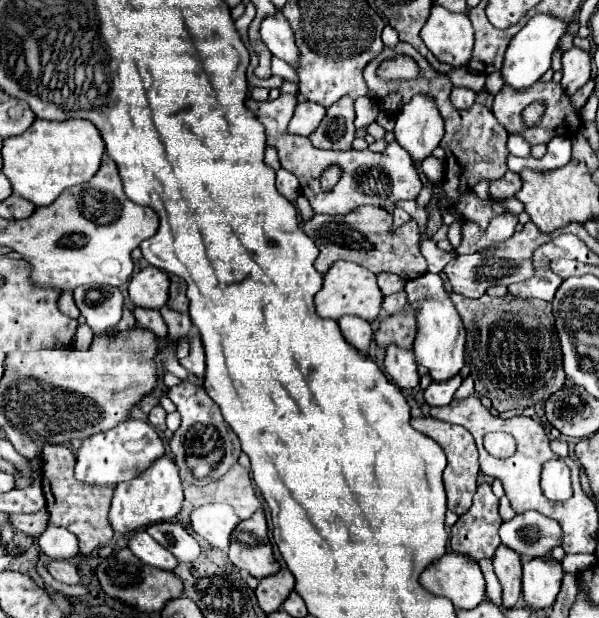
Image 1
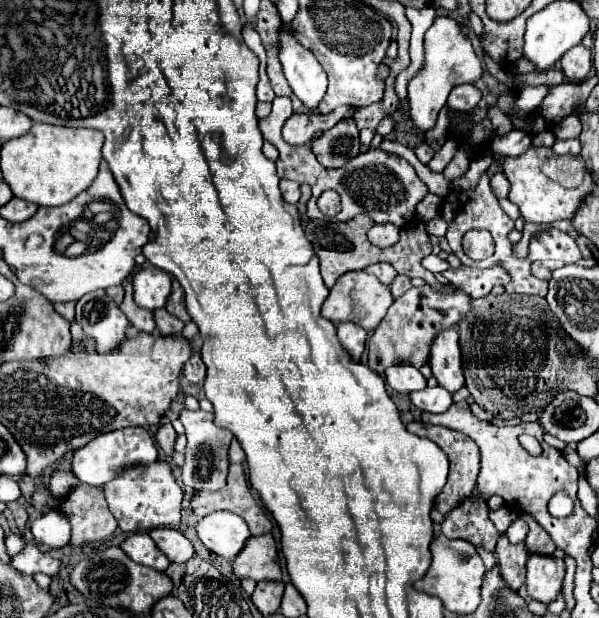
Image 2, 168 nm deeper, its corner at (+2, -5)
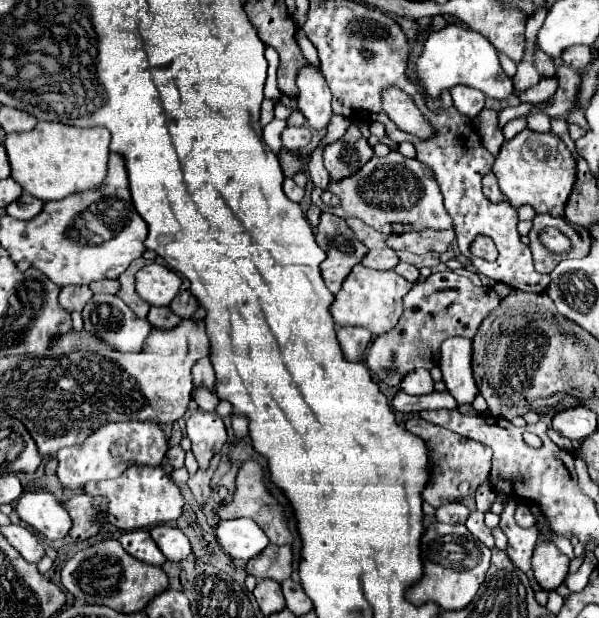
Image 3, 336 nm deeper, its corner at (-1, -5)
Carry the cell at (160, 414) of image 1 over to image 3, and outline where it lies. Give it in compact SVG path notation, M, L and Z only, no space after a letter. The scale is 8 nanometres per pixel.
M173 445L173 447L169 447L169 451L167 451L167 459L169 459L169 463L171 463L175 469L183 467L183 459L185 459L185 451L183 451L183 447L181 447L181 445Z

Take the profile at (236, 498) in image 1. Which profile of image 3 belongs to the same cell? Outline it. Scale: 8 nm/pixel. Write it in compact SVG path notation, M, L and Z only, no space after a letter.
M245 461L239 471L237 471L237 477L235 477L235 493L231 497L231 501L223 501L217 509L215 509L215 515L219 519L237 519L237 517L249 517L253 519L263 531L265 535L269 537L269 541L273 545L285 545L285 543L291 543L293 537L285 525L285 519L283 519L283 507L277 505L275 497L269 495L267 487L265 487L265 475L263 475L263 469L255 463L255 461Z

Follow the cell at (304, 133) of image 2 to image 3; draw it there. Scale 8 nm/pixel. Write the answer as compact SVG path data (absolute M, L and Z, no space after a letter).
M287 127L281 135L283 139L283 147L291 149L291 151L301 151L307 147L307 143L311 141L311 131L309 127Z

